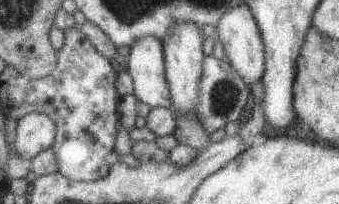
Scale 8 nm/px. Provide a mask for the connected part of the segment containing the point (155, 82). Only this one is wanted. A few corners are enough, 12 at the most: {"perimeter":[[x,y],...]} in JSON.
{"perimeter":[[140,37],[127,69],[137,100],[173,105],[165,77],[162,40]]}

